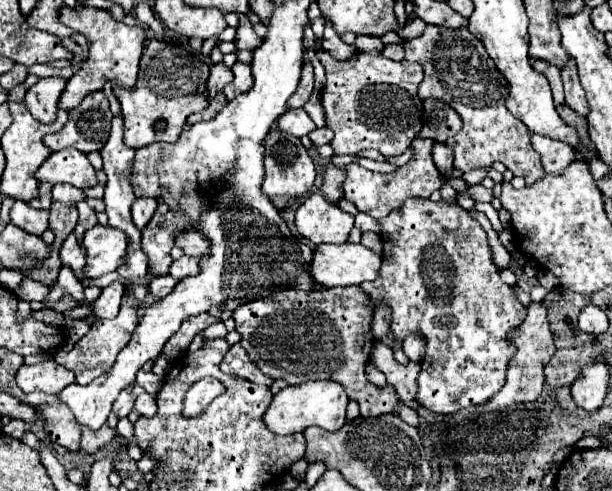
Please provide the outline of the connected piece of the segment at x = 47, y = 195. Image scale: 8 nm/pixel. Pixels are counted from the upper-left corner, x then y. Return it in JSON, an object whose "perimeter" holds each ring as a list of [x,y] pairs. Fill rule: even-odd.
{"perimeter":[[[40,183],[40,195],[36,199],[32,199],[28,205],[34,209],[50,209],[52,205],[52,185],[48,183]]]}

